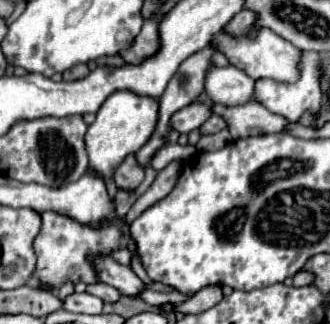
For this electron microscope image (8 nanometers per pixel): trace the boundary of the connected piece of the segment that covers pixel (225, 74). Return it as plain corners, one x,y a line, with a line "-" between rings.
232,65
210,67
204,77
204,91
214,103
242,105
254,95
254,79

